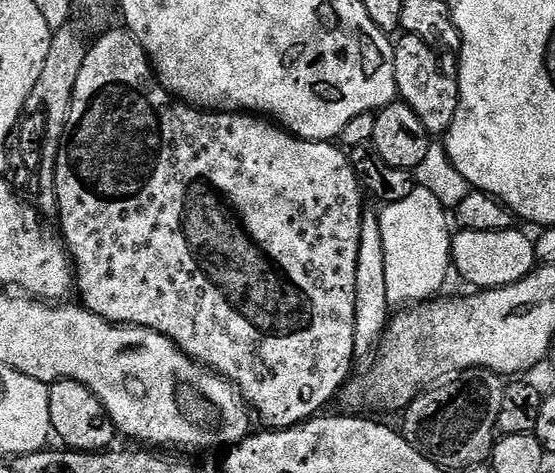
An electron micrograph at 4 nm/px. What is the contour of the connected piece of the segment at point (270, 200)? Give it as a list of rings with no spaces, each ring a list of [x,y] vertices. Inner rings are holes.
[[[124,27],[109,29],[97,42],[90,44],[85,50],[83,67],[79,70],[79,79],[75,79],[75,91],[69,108],[69,118],[65,124],[65,134],[59,147],[57,166],[55,167],[55,187],[57,188],[57,212],[61,217],[60,236],[63,238],[66,249],[73,262],[75,270],[75,289],[81,298],[80,304],[89,309],[95,315],[99,315],[104,321],[112,321],[115,325],[138,325],[144,329],[153,329],[156,333],[163,334],[171,339],[182,351],[193,360],[204,365],[206,369],[213,370],[221,377],[226,377],[233,386],[242,393],[249,402],[249,408],[262,421],[265,429],[290,429],[293,425],[301,425],[311,417],[316,417],[322,412],[321,409],[341,388],[353,369],[353,357],[357,353],[355,347],[355,267],[359,267],[359,231],[361,230],[361,216],[367,211],[366,206],[361,206],[363,190],[358,181],[353,165],[349,161],[348,152],[344,148],[327,141],[308,141],[302,137],[296,137],[289,130],[278,127],[268,120],[257,115],[246,115],[244,112],[227,113],[224,111],[206,111],[196,109],[194,105],[186,105],[184,101],[172,97],[164,87],[157,82],[157,74],[153,72],[153,66],[149,64],[149,54],[143,46],[133,37],[133,34]]]

